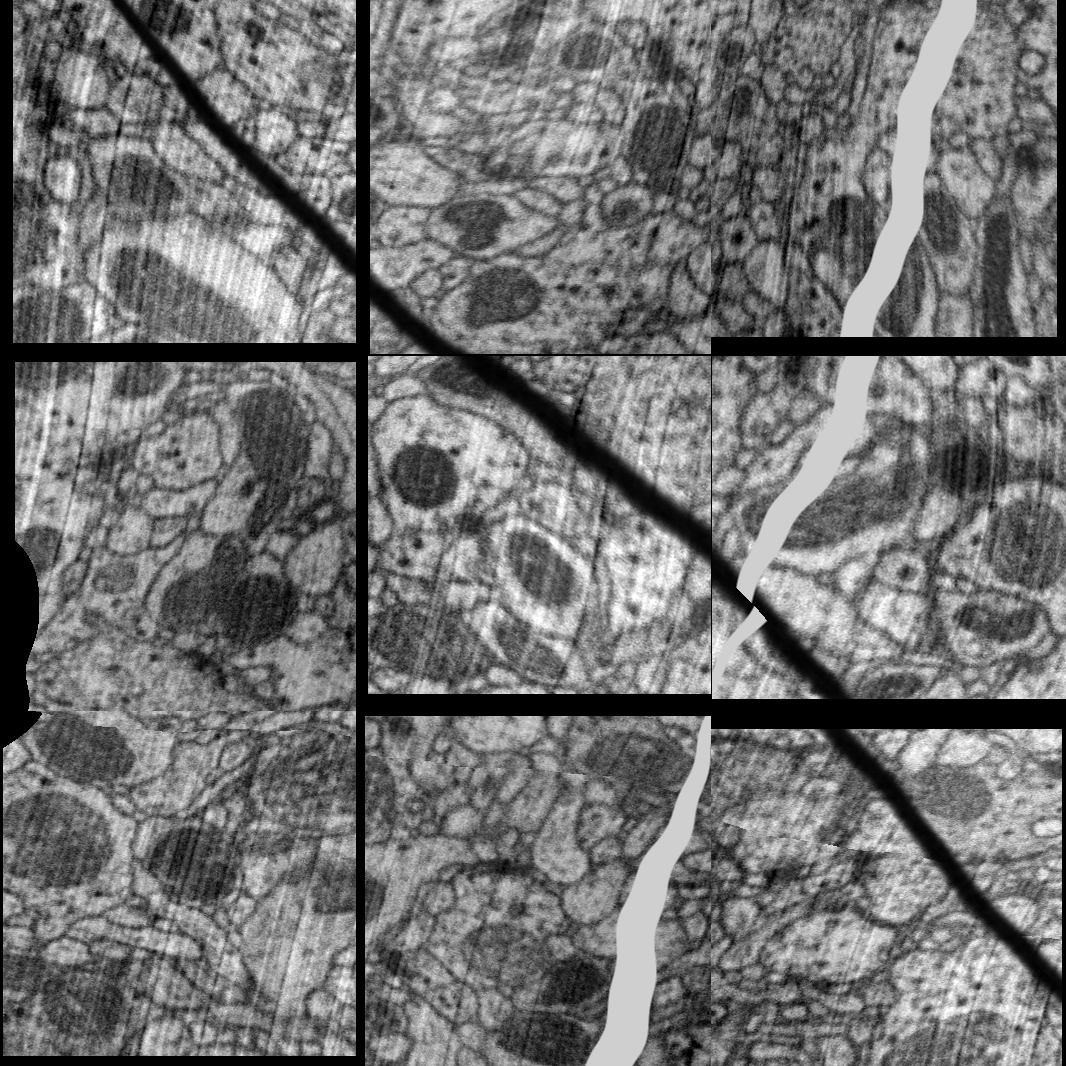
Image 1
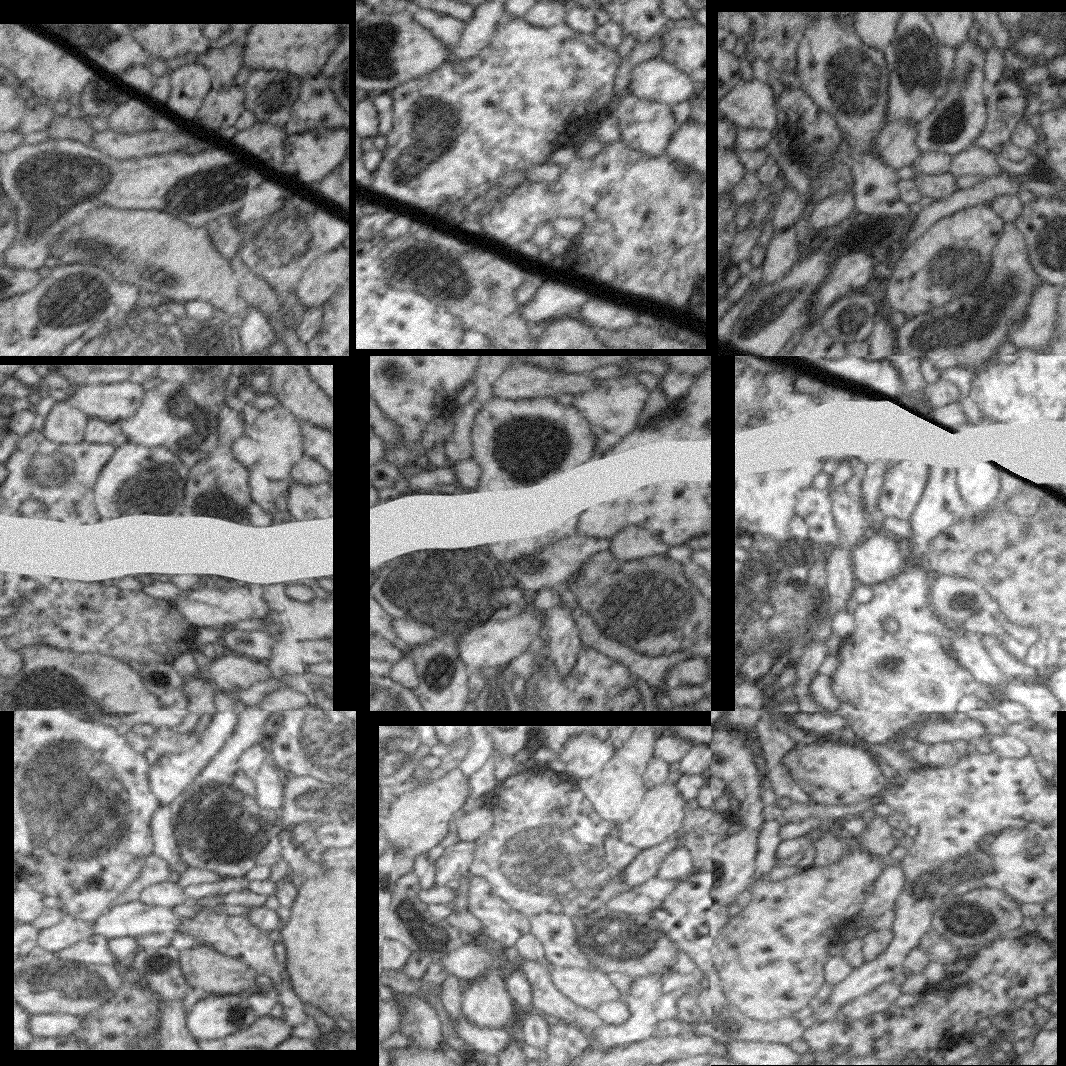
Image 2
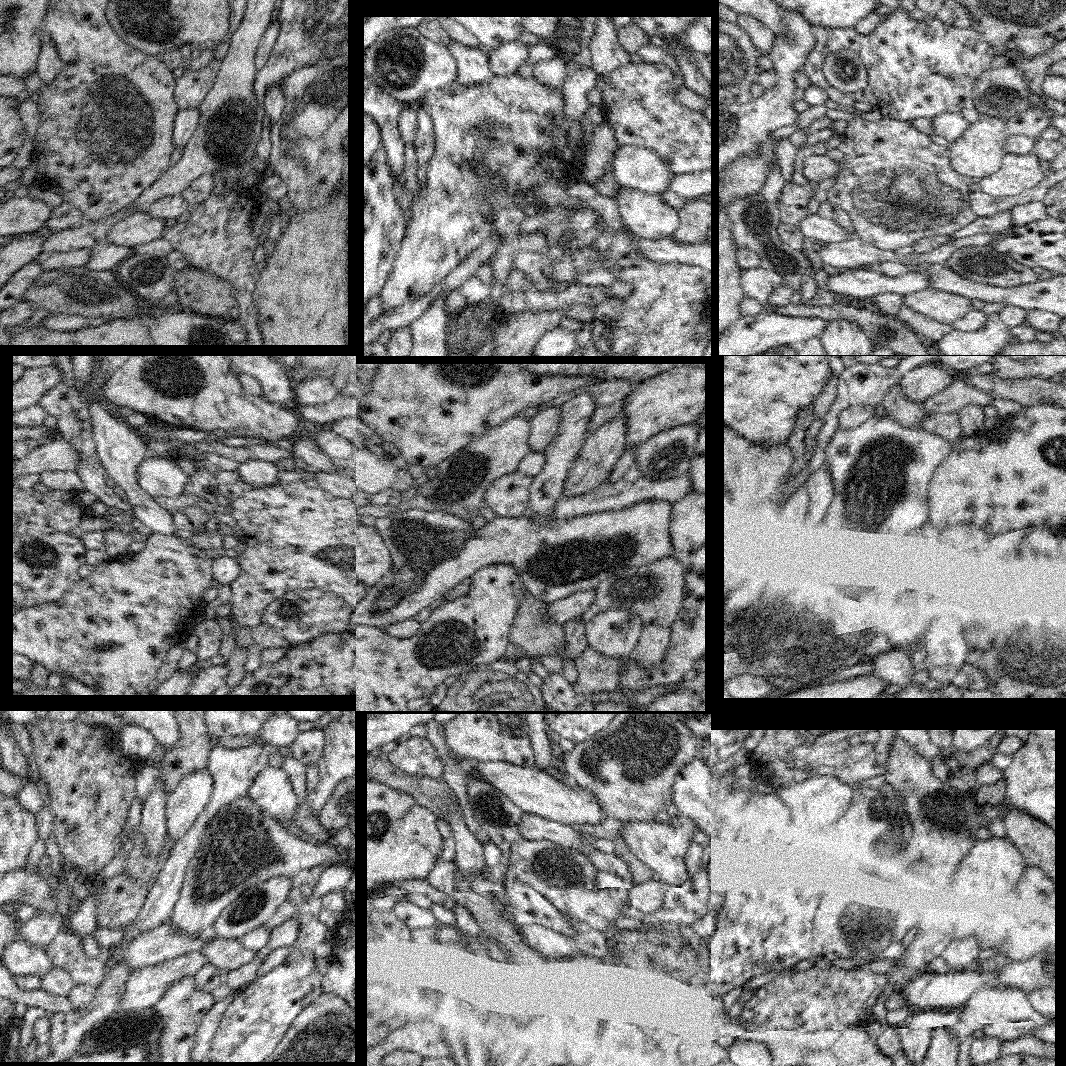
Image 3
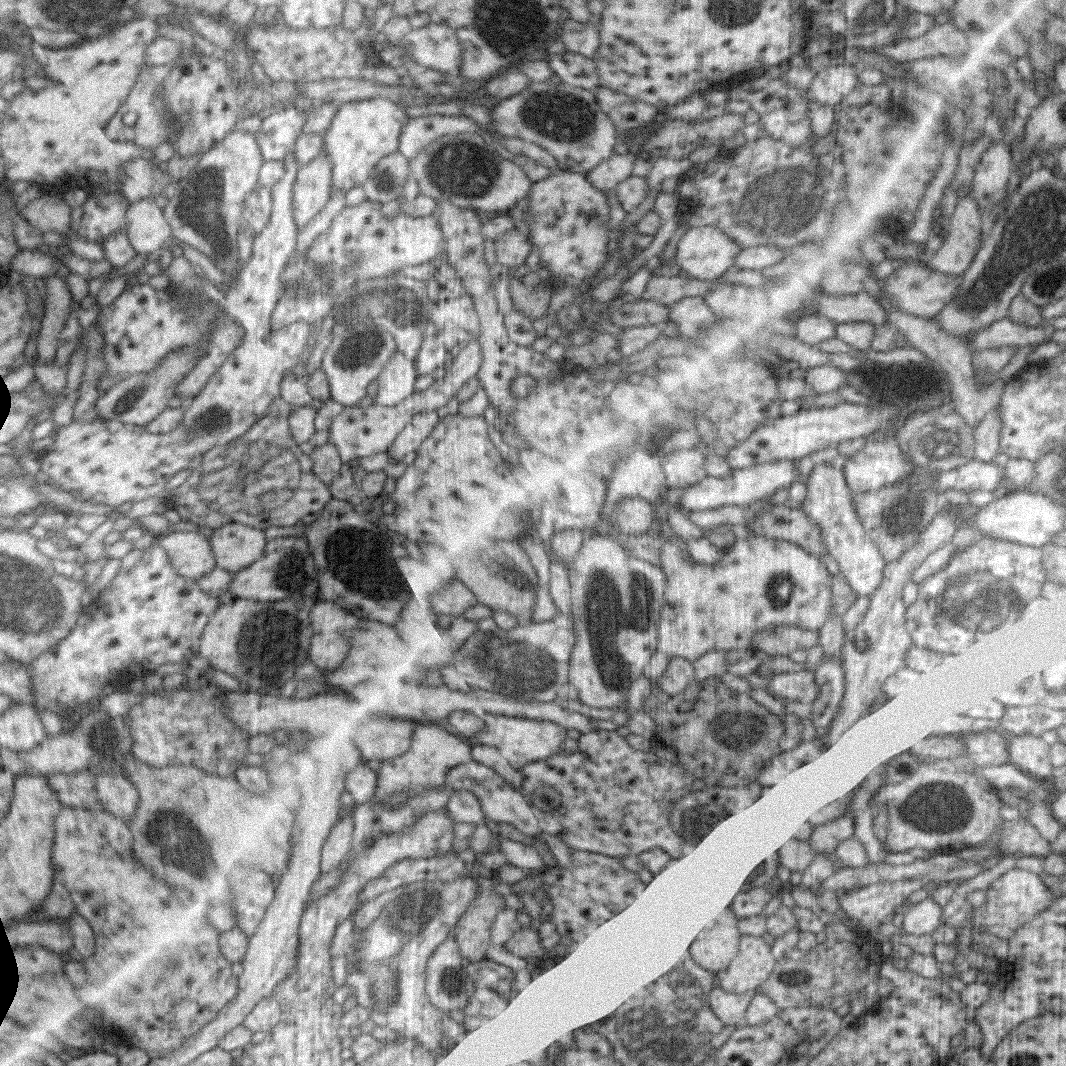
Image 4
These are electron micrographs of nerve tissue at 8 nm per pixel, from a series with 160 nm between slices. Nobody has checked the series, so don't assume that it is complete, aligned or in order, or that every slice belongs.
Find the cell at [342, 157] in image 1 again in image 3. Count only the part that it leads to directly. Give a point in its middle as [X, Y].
[600, 452]

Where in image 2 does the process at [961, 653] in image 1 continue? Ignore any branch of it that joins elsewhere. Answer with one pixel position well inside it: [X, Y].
[958, 340]

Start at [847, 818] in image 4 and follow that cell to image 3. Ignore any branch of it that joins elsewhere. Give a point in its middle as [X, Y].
[25, 393]

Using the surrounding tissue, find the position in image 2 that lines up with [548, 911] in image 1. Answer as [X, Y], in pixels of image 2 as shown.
[580, 805]

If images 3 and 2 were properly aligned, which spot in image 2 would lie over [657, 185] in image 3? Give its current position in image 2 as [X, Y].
[663, 105]

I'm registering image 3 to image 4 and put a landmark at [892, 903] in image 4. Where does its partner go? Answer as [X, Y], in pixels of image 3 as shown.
[121, 464]

